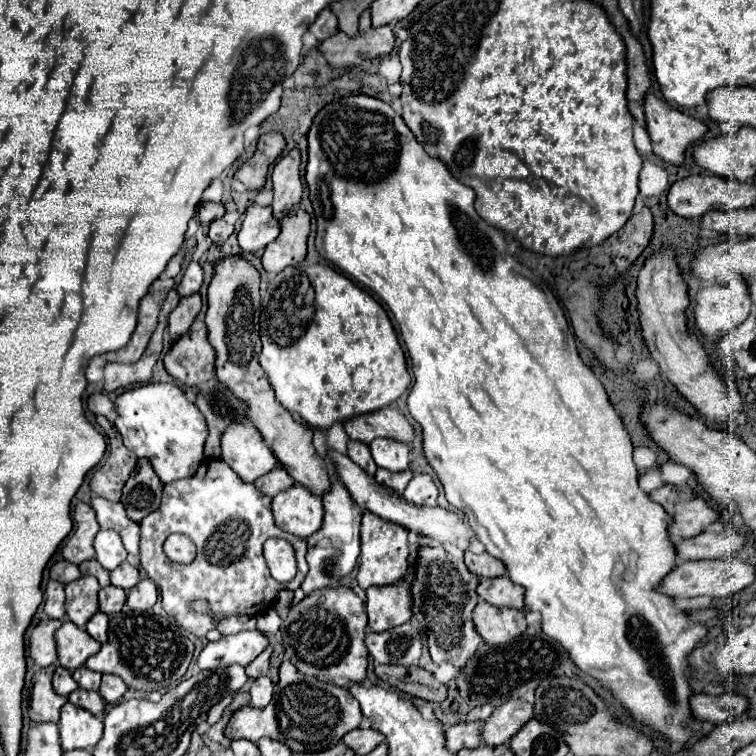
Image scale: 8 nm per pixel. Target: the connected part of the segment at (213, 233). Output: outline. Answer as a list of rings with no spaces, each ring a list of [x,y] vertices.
[[[216,219],[212,225],[210,225],[210,233],[208,237],[214,241],[214,243],[222,243],[230,237],[230,233],[234,231],[232,225],[228,225],[224,219]]]

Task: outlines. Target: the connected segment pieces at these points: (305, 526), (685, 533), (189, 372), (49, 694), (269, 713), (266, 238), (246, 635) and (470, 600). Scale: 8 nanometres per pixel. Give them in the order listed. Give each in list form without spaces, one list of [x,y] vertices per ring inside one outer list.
[[[294,485],[288,491],[282,491],[272,499],[274,521],[280,529],[290,535],[308,539],[322,527],[322,499],[306,491],[302,485]]]
[[[664,485],[650,493],[650,499],[660,503],[664,511],[672,517],[668,525],[670,541],[682,541],[698,535],[704,527],[718,519],[718,513],[706,505],[702,497],[692,495],[690,489],[680,491],[678,485]]]
[[[196,319],[186,335],[182,335],[164,355],[166,371],[186,383],[186,385],[200,385],[214,377],[214,347],[208,341],[206,323]]]
[[[56,665],[44,667],[34,675],[34,689],[32,689],[32,701],[28,715],[32,721],[50,721],[58,723],[60,721],[60,709],[68,701],[66,697],[56,695],[52,689],[52,675],[54,675]]]
[[[288,659],[280,665],[280,681],[274,685],[272,701],[264,709],[242,707],[238,709],[228,727],[230,739],[248,739],[256,743],[262,737],[270,737],[296,751],[324,751],[328,745],[338,743],[348,731],[354,731],[362,721],[362,711],[346,689],[324,683],[316,677],[300,673]]]
[[[250,205],[246,209],[246,217],[242,229],[238,233],[238,245],[242,251],[262,251],[268,243],[272,243],[280,233],[280,223],[272,219],[270,207]]]
[[[240,631],[236,635],[224,635],[216,643],[208,643],[200,657],[198,669],[200,671],[214,671],[218,667],[230,665],[250,665],[264,649],[268,647],[268,639],[262,631]]]
[[[420,545],[418,559],[414,565],[412,593],[412,613],[420,621],[428,649],[434,663],[448,661],[454,667],[464,667],[466,661],[476,653],[480,645],[480,635],[472,623],[472,611],[476,607],[476,587],[478,575],[472,575],[462,559],[452,557],[442,545]]]

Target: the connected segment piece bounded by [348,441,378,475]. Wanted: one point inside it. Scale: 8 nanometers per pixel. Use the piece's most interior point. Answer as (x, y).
(359, 453)

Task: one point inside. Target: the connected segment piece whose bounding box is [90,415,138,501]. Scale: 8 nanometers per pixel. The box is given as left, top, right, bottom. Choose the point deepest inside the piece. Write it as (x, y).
(108, 480)

